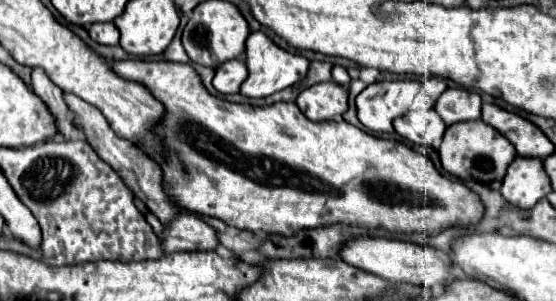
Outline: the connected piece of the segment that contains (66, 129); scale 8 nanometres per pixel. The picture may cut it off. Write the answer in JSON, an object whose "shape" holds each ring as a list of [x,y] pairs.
{"shape":[[[34,68],[34,72],[32,72],[32,90],[34,90],[36,96],[48,106],[48,110],[50,110],[52,116],[56,118],[58,132],[60,132],[66,140],[70,140],[70,138],[72,138],[72,132],[76,130],[76,126],[74,126],[74,122],[72,122],[68,104],[64,102],[62,90],[60,90],[60,88],[46,76],[46,72],[40,70],[40,68]]]}

